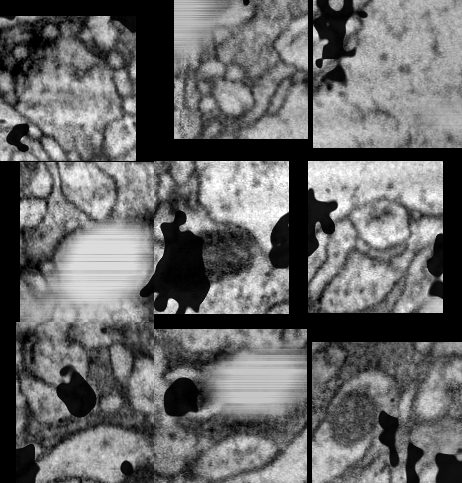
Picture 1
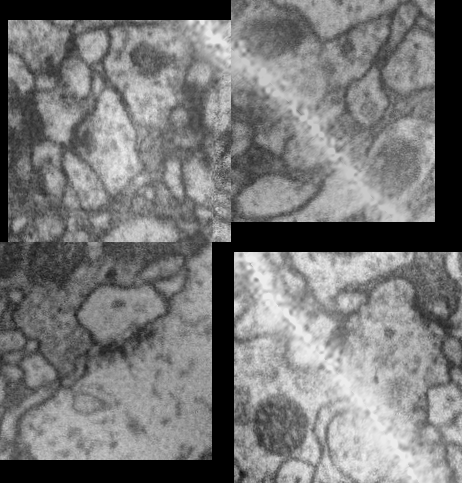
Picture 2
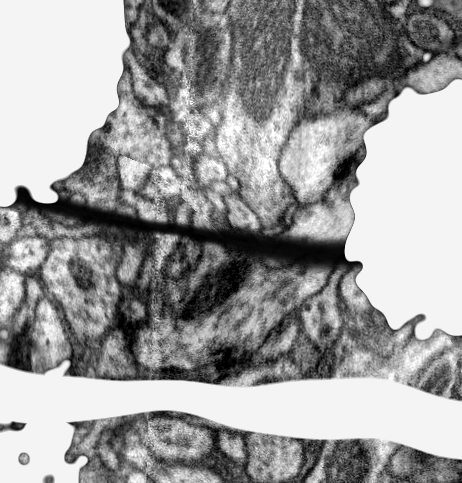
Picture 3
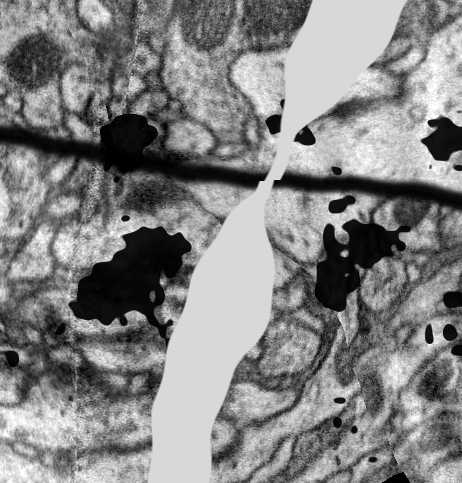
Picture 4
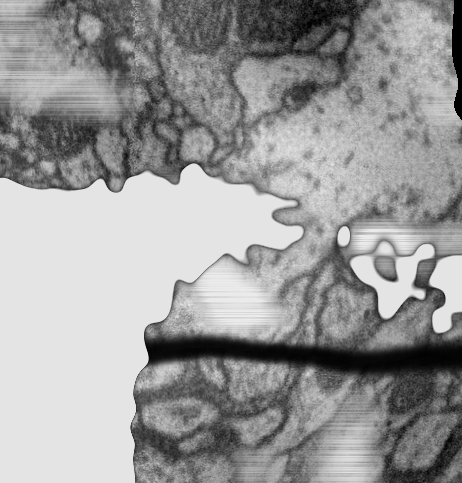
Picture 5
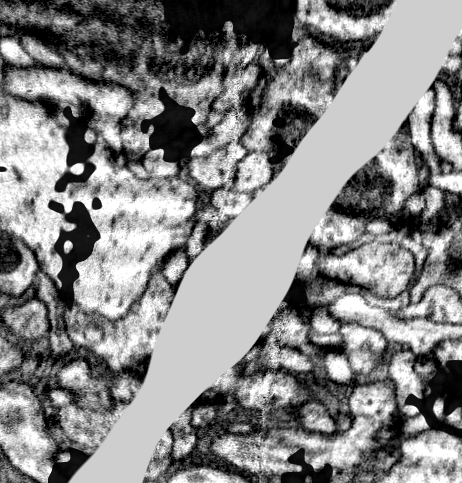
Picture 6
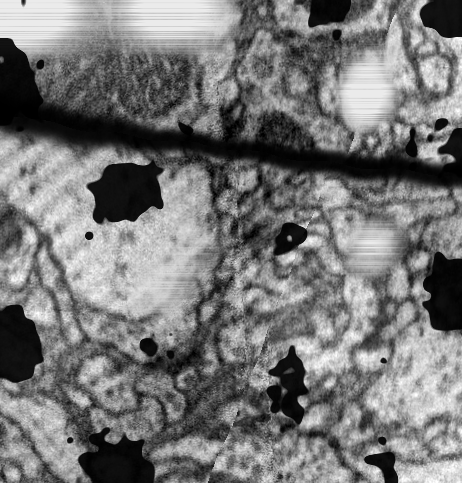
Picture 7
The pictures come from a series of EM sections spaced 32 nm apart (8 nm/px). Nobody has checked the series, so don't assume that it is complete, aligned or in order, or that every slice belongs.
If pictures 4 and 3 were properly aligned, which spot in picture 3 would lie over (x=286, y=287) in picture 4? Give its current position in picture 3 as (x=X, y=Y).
(x=268, y=339)

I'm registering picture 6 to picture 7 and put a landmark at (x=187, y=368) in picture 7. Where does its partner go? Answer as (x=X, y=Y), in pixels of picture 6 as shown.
(x=207, y=406)

